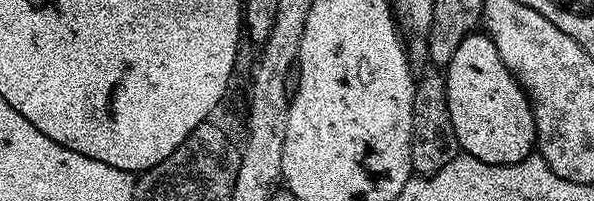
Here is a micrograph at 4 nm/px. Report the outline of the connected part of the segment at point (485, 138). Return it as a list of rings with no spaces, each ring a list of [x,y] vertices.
[[[478,31],[465,34],[452,52],[444,72],[444,98],[448,104],[452,133],[456,136],[457,146],[467,156],[478,159],[484,165],[509,165],[533,156],[536,124],[532,114],[532,103],[516,76],[501,59],[496,44],[487,34]]]

